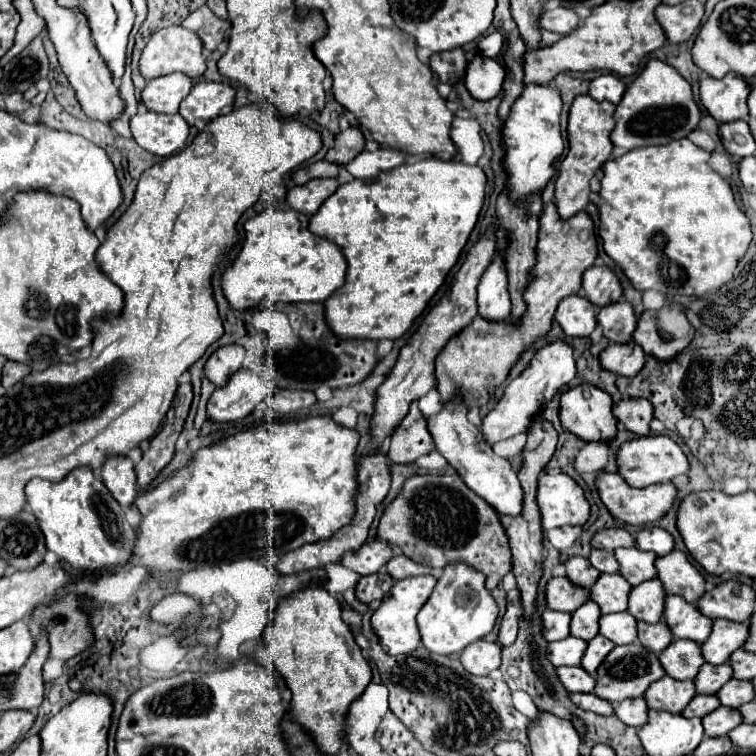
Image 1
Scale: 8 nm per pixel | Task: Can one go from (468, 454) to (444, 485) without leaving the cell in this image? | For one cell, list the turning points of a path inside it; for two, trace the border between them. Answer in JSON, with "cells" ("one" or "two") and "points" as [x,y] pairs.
{"cells":"two","points":[[455,472],[477,496],[488,502],[500,515]]}

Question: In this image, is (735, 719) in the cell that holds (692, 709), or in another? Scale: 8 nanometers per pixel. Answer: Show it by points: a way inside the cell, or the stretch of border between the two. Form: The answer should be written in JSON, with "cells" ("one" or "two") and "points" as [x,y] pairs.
{"cells":"two","points":[[702,719],[705,716],[707,716],[707,714],[713,712],[713,710],[717,710],[717,708],[719,708],[719,706],[722,705]]}

